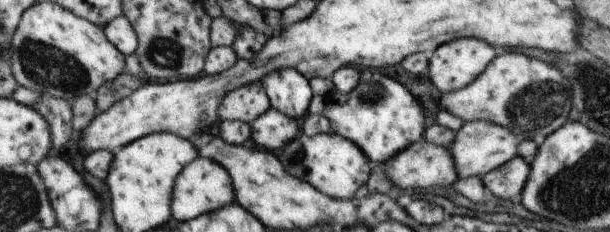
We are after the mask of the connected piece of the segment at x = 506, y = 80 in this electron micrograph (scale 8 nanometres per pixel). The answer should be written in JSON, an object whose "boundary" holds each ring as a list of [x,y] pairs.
{"boundary":[[[516,52],[495,56],[492,64],[486,66],[486,72],[482,72],[482,76],[477,76],[464,88],[442,93],[439,102],[442,111],[460,117],[464,122],[470,122],[470,120],[490,121],[510,129],[518,137],[518,140],[533,140],[537,145],[542,144],[549,134],[558,130],[566,122],[568,112],[572,108],[568,80],[549,64],[528,58],[524,54],[516,54]]]}

